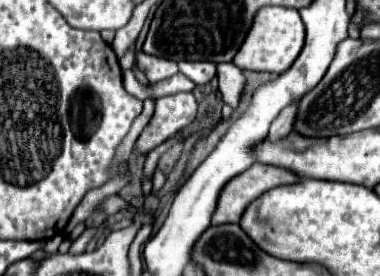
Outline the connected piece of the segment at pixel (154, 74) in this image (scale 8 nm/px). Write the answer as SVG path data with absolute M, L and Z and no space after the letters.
M142 51L135 52L135 60L137 60L137 68L145 72L149 82L157 82L161 78L169 78L179 72L177 62L167 60L167 58L159 58L159 56L147 56Z

